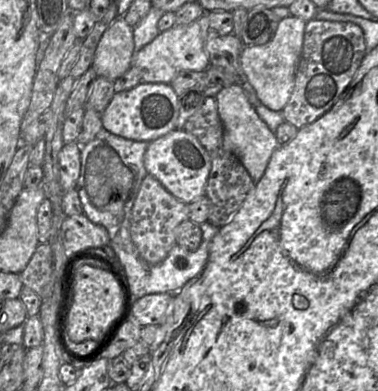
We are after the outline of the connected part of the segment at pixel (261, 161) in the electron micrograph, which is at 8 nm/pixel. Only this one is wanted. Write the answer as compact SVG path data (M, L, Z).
M233 84L224 87L214 98L224 127L224 149L240 160L254 183L257 183L262 178L272 154L280 146L275 134L259 117L240 86Z

